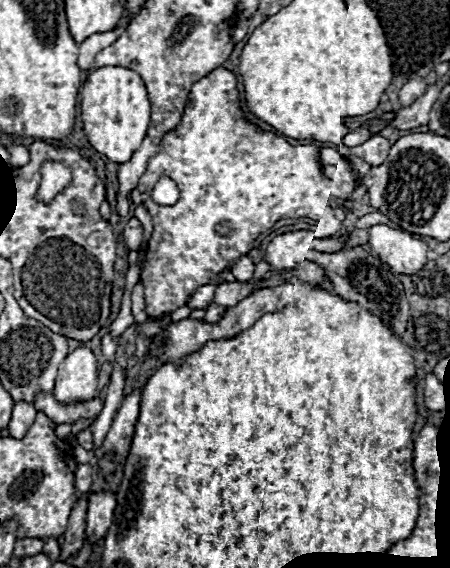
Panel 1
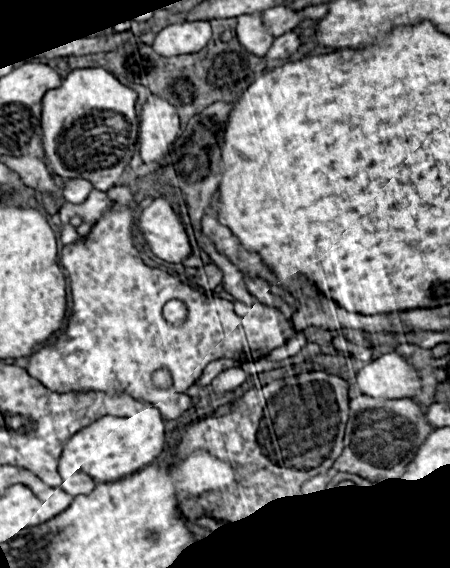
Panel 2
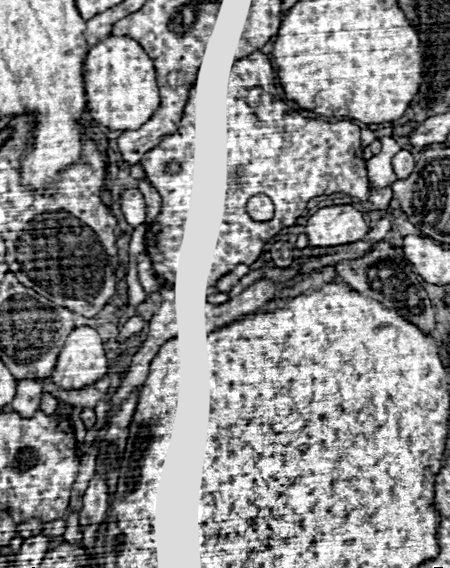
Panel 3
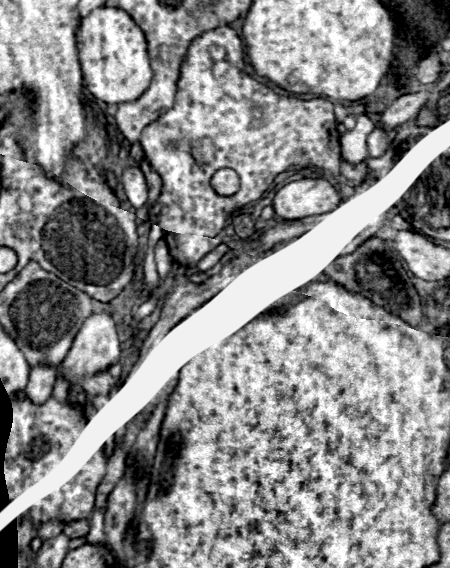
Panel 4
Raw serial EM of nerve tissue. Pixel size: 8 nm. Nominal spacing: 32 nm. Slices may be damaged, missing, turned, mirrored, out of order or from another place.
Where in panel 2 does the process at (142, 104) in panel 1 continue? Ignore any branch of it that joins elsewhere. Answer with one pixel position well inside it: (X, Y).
(115, 442)

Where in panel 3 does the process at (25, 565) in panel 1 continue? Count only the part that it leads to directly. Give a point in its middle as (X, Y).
(28, 559)

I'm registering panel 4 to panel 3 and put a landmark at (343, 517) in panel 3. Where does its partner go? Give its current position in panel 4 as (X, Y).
(350, 521)

